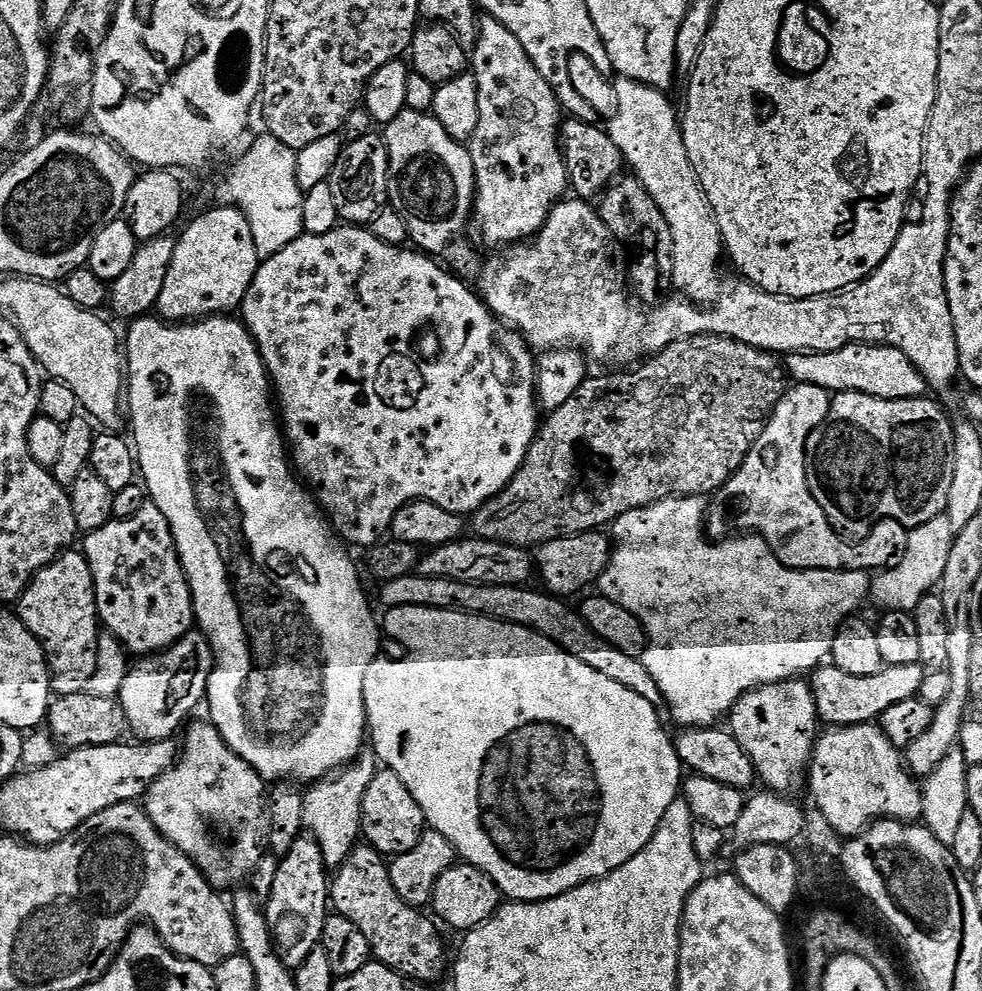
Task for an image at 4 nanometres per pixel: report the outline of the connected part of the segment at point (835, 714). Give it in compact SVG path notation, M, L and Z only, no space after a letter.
M828 662L811 673L810 683L816 715L825 725L833 728L845 728L855 724L871 724L879 721L880 715L897 702L915 700L920 695L926 669L918 664L910 666L885 666L878 674L858 678L858 674L846 674L838 670L835 664Z

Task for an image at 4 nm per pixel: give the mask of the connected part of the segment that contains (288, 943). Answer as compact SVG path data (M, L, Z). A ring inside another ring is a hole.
M301 834L294 846L290 846L290 850L279 857L279 862L278 874L274 874L274 886L263 905L264 916L268 920L268 929L278 958L289 970L295 970L302 966L302 962L306 962L306 958L310 958L310 950L321 947L324 939L324 924L330 915L330 870L324 865L318 842L307 834Z

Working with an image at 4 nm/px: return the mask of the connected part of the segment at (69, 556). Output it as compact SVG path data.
M66 551L57 560L50 562L42 570L38 570L38 574L28 583L28 589L21 594L18 607L20 607L18 609L20 620L42 646L48 663L48 674L52 677L53 693L57 697L61 697L66 694L86 692L87 683L93 677L98 664L98 646L99 638L102 635L102 625L99 616L96 615L94 578L83 551Z

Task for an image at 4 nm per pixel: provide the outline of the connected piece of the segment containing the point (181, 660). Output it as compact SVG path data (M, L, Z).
M193 630L174 646L137 659L135 663L125 674L118 695L127 727L140 742L173 739L177 735L175 732L179 733L185 727L186 721L193 715L191 712L205 703L214 663L212 643L203 632Z

